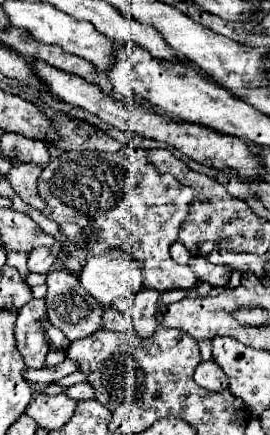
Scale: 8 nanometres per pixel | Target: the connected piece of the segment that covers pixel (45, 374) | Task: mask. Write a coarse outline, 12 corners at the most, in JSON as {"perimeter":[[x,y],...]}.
{"perimeter":[[73,360],[39,368],[25,368],[27,382],[51,384],[79,370]]}

